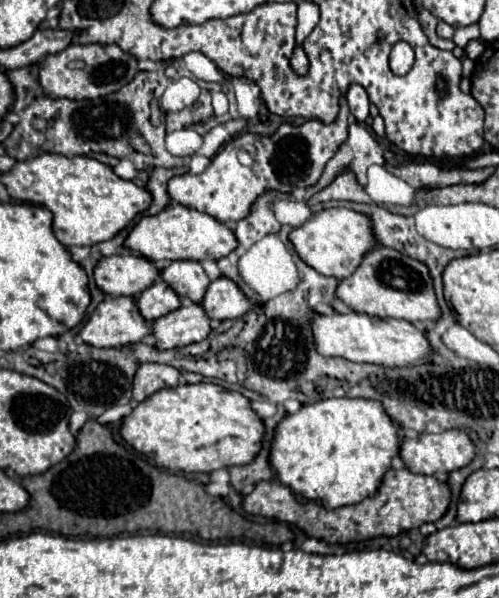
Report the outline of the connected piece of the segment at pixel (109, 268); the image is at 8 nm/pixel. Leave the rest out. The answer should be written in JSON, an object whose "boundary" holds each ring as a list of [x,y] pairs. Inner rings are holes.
{"boundary":[[[130,252],[108,256],[94,266],[96,286],[110,296],[138,296],[160,276],[160,270],[142,256]]]}

